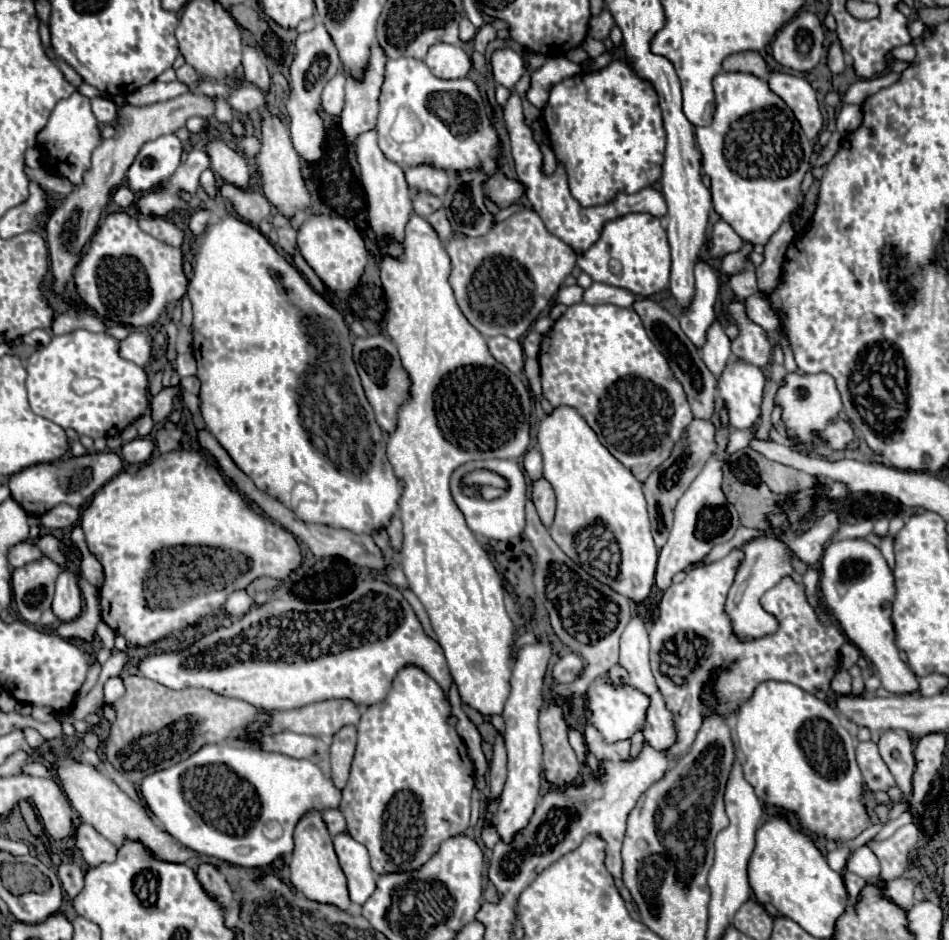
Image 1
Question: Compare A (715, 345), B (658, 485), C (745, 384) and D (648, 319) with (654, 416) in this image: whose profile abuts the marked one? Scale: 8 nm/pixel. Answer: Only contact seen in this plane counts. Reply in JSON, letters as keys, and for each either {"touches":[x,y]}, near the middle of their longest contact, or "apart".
{"A":"apart","B":{"touches":[671,450]},"C":"apart","D":{"touches":[665,360]}}

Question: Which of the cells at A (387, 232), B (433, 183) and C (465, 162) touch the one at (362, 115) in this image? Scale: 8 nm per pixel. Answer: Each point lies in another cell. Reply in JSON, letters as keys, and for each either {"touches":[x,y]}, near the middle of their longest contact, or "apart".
{"A":{"touches":[361,134]},"B":"apart","C":{"touches":[379,94]}}

